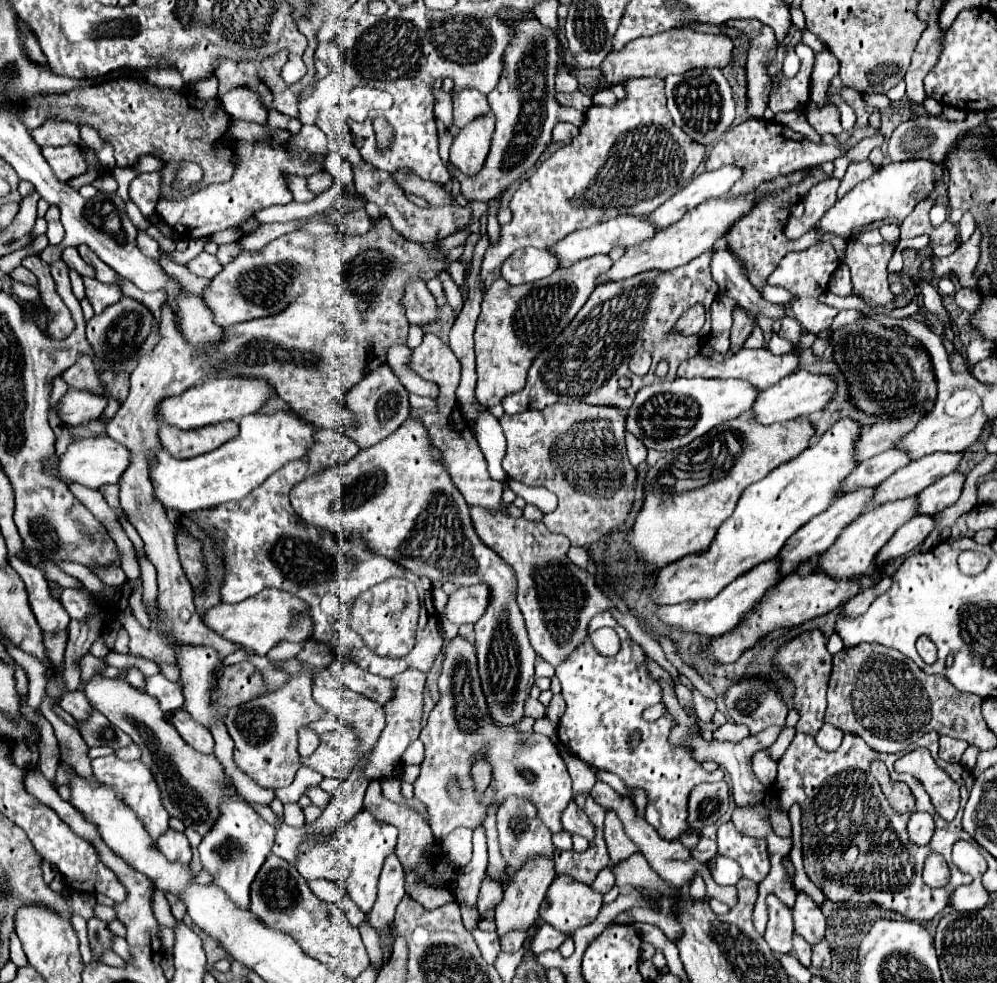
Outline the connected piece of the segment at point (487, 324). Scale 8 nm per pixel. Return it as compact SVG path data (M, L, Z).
M594 255L590 259L582 259L566 269L554 271L550 277L534 281L534 283L522 283L522 285L510 285L506 279L496 279L485 291L482 299L482 313L476 323L474 331L474 343L476 343L476 399L484 407L500 405L502 399L510 393L518 393L526 385L526 375L532 365L532 361L542 353L568 325L570 319L582 309L582 305L588 301L592 291L598 285L598 277L606 273L612 267L612 261L608 255Z

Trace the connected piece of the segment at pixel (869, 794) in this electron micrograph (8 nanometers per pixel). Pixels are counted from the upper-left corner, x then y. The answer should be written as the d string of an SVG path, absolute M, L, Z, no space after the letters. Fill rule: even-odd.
M796 733L790 747L786 749L786 753L778 761L778 777L776 777L776 783L774 783L772 791L778 795L782 809L790 809L792 803L798 803L802 807L804 867L806 867L808 877L824 891L824 895L830 901L874 903L882 909L896 911L896 913L900 913L908 919L930 921L950 905L950 897L956 891L956 887L968 885L972 881L968 875L962 875L952 865L950 849L952 849L952 843L958 841L958 839L964 839L964 841L970 841L970 843L974 843L974 839L962 829L962 809L960 809L960 815L952 823L938 817L934 837L928 845L924 845L924 847L914 845L908 839L908 833L906 833L906 823L908 823L910 815L908 813L898 815L898 813L892 811L892 807L888 805L886 797L880 791L878 781L872 777L872 773L868 769L872 759L882 759L884 761L886 757L884 757L884 753L878 753L878 751L872 751L870 747L866 747L862 737L858 737L854 733L846 733L842 745L836 751L826 751L824 755L822 755L822 749L818 747L818 743L814 741L814 737L804 735L804 733ZM848 833L856 833L856 835L848 841ZM932 853L942 855L946 861L950 861L952 879L950 879L948 887L942 887L942 889L924 887L922 865L924 865L926 857L932 855Z

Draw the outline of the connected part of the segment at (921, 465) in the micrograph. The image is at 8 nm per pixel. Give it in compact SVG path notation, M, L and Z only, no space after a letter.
M964 451L932 453L932 455L924 455L918 461L910 461L906 467L898 469L884 483L880 483L868 509L874 509L886 501L896 501L920 493L930 483L936 483L950 471L956 471L962 459L964 459Z

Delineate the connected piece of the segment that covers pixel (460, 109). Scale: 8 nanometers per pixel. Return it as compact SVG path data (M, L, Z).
M462 91L452 97L454 101L454 127L466 127L470 121L478 119L478 115L486 115L490 111L488 101L478 91Z

